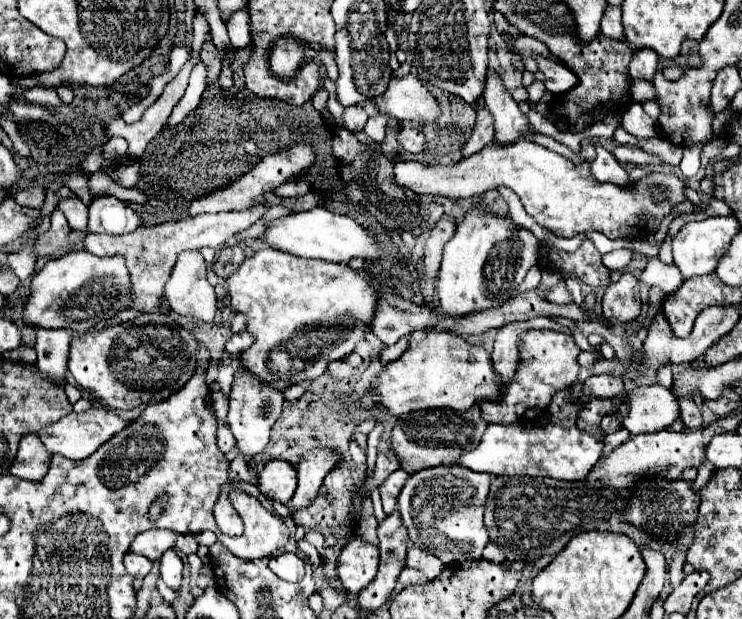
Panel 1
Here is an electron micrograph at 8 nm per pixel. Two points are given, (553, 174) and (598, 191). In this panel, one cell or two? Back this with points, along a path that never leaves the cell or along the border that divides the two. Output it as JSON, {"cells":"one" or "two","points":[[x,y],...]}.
{"cells":"one","points":[[575,186]]}

